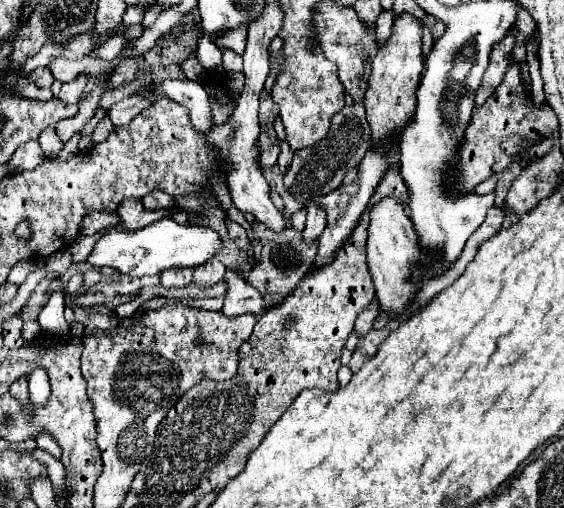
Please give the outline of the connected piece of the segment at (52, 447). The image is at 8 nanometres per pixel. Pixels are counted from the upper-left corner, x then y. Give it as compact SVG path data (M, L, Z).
M46 430L38 432L38 436L36 436L36 444L38 444L38 448L46 450L48 454L52 454L56 460L60 460L60 458L62 458L62 448L58 446L56 438L54 438L52 434L48 434Z

